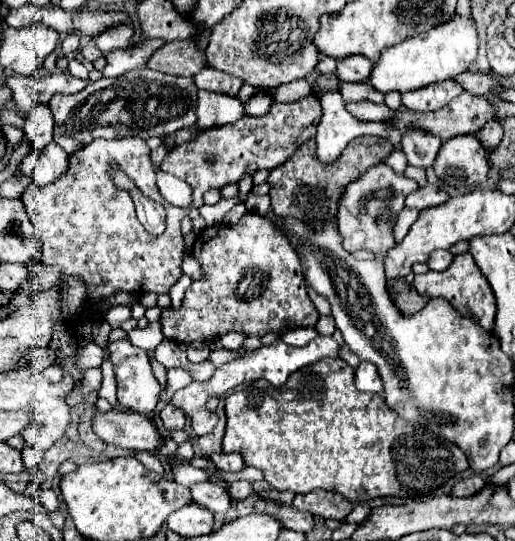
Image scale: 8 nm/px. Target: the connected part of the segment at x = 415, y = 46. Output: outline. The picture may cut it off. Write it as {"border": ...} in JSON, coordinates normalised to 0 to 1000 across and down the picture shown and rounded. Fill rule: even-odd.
{"border":[[[882,30],[882,37],[850,52],[839,52],[827,63],[812,63],[777,81],[746,89],[738,111],[726,118],[715,155],[742,174],[800,170],[905,133],[909,122],[920,115],[924,96],[928,96],[928,63],[920,41],[897,30]]]}

